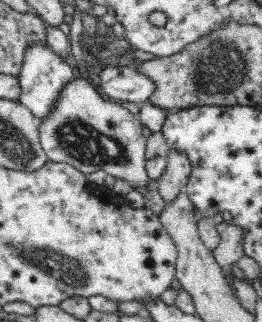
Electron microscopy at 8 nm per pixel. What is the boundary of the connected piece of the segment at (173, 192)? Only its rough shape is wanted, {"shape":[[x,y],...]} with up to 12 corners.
{"shape":[[170,149],[158,193],[173,200],[186,192],[192,164],[183,151]]}

